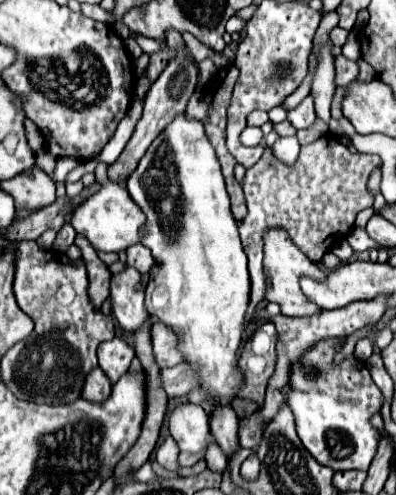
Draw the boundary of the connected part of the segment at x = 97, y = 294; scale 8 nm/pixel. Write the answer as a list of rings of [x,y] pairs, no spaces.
[[[76,237],[76,243],[80,245],[82,249],[82,259],[86,263],[86,269],[88,269],[88,279],[90,279],[90,299],[96,307],[100,307],[104,303],[104,299],[108,297],[110,293],[110,279],[112,279],[112,273],[108,271],[108,267],[98,259],[96,251],[90,249],[88,241],[82,239],[82,237]]]

